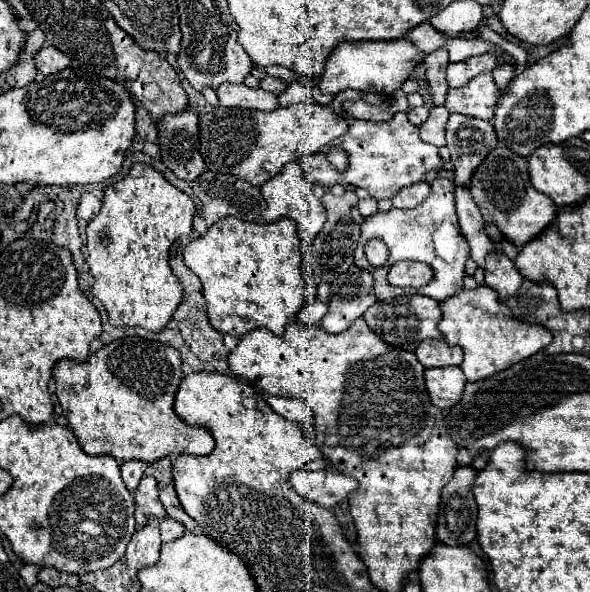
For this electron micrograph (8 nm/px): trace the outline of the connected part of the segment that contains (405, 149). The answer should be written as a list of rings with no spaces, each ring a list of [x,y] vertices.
[[[396,112],[388,122],[356,120],[350,114],[346,114],[344,120],[348,122],[348,132],[340,136],[334,142],[334,146],[342,148],[348,154],[348,168],[344,172],[338,172],[326,160],[326,152],[322,150],[312,156],[304,156],[298,162],[310,186],[320,184],[322,188],[332,188],[336,184],[344,184],[344,186],[352,184],[356,188],[368,190],[372,198],[382,200],[382,198],[392,198],[398,190],[414,182],[420,182],[428,170],[442,166],[438,148],[420,140],[418,126],[412,126],[408,122],[406,112]]]

